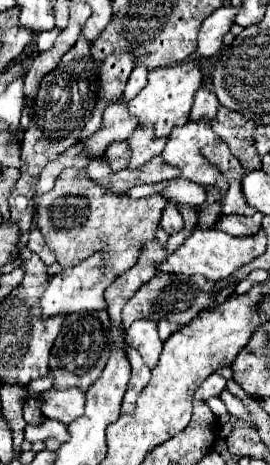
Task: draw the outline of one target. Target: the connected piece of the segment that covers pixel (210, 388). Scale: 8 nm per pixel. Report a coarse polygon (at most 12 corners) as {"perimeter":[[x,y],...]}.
{"perimeter":[[212,374],[196,392],[196,400],[220,396],[226,380]]}

